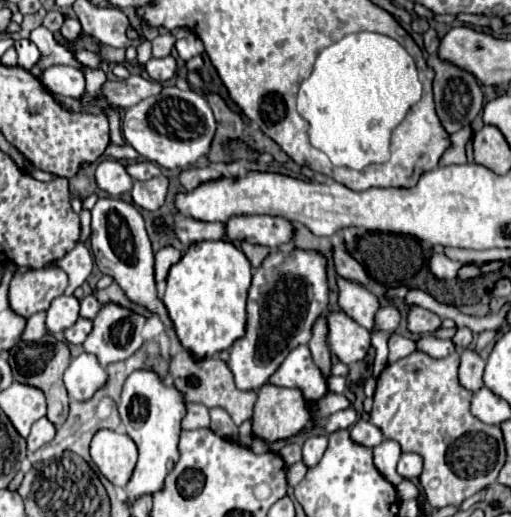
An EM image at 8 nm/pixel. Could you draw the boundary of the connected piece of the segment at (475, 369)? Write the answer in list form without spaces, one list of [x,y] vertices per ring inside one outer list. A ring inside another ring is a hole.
[[[471,349],[461,351],[461,365],[459,365],[459,383],[467,391],[479,391],[483,387],[483,369],[485,361]]]

